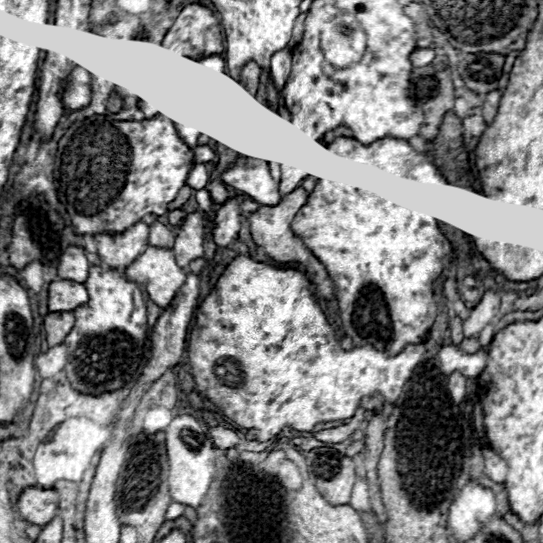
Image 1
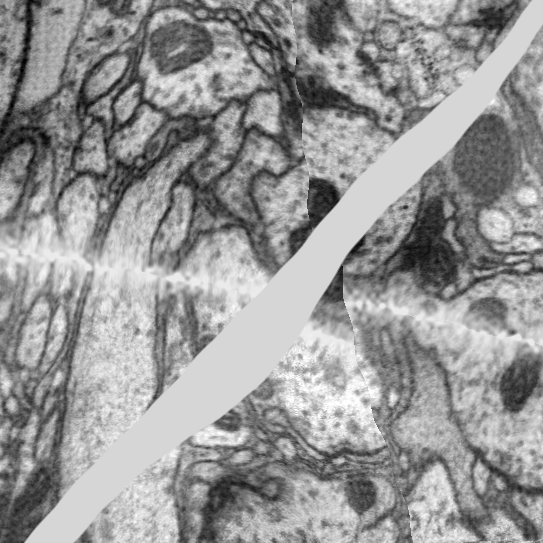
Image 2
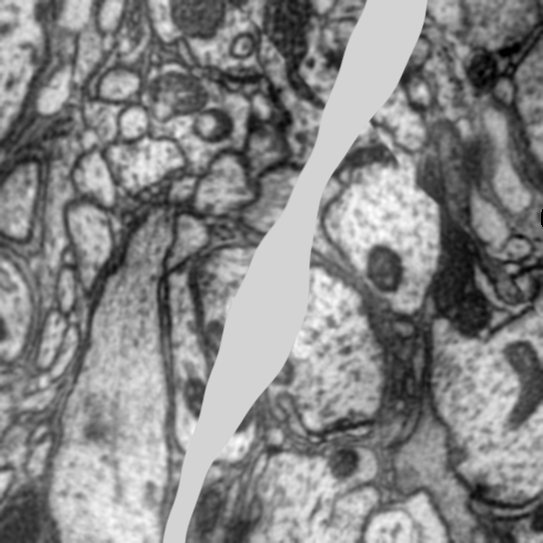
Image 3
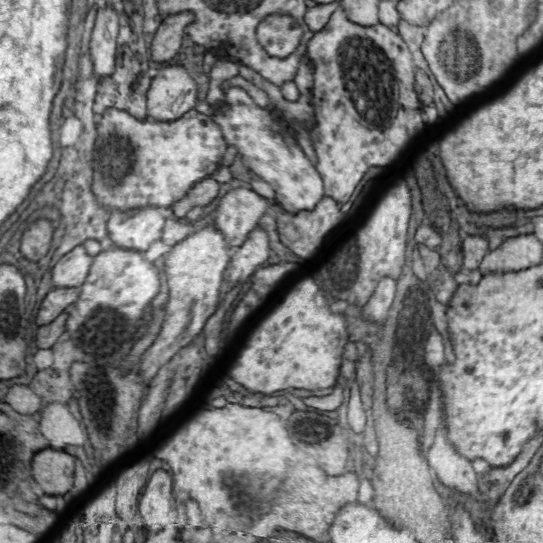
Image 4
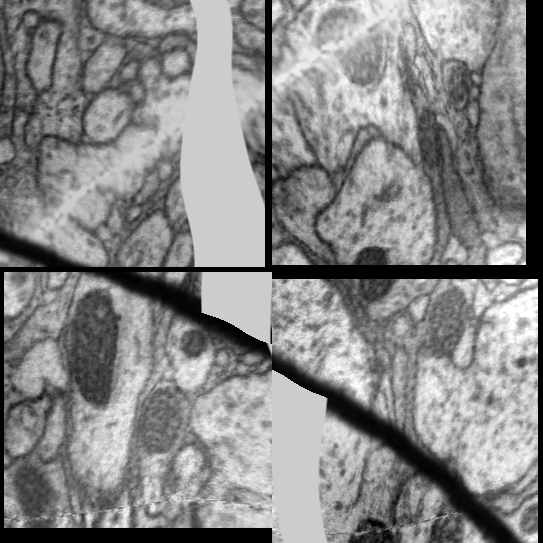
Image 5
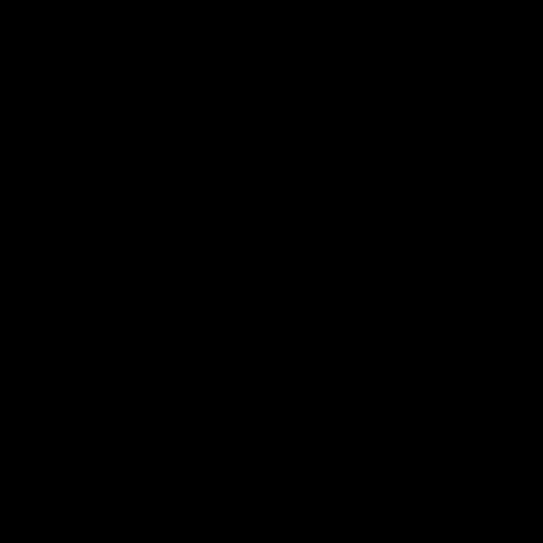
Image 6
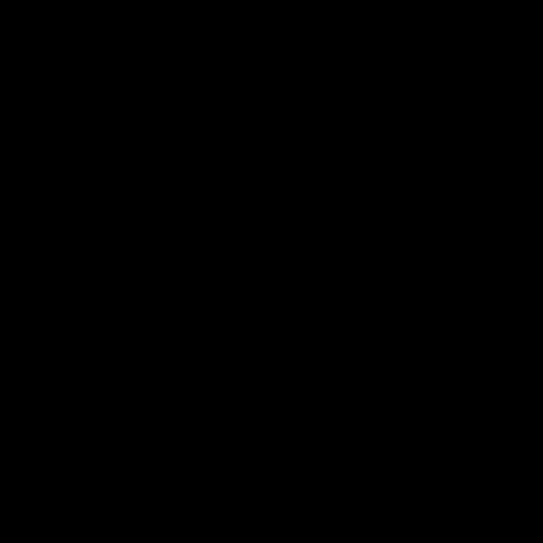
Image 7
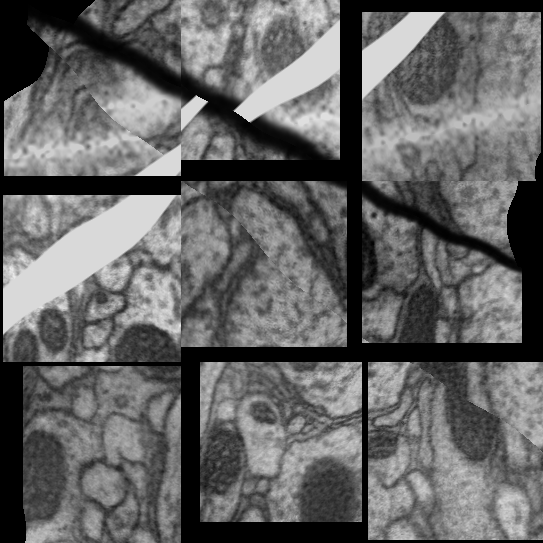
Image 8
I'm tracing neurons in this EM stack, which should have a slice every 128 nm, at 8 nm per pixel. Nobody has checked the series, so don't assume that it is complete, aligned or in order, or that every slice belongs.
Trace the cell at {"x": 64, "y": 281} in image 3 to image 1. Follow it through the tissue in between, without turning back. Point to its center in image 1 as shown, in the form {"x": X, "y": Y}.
{"x": 75, "y": 266}

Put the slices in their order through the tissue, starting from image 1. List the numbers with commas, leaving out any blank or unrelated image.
1, 8, 4, 5, 3, 2

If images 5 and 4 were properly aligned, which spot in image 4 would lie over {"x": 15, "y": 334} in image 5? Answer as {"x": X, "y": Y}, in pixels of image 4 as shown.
{"x": 14, "y": 390}

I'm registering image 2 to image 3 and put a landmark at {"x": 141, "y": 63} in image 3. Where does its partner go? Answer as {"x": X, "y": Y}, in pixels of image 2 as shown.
{"x": 142, "y": 27}

